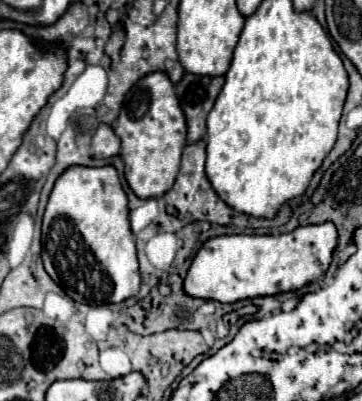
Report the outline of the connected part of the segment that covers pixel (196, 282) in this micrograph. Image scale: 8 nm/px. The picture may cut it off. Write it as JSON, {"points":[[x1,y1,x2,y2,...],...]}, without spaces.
{"points":[[331,222,299,226,293,232,279,236,215,236,205,240,205,244,197,250,183,280,183,290,187,296,225,304,243,298,299,290,303,284,313,282,327,272,335,246,337,230]]}

